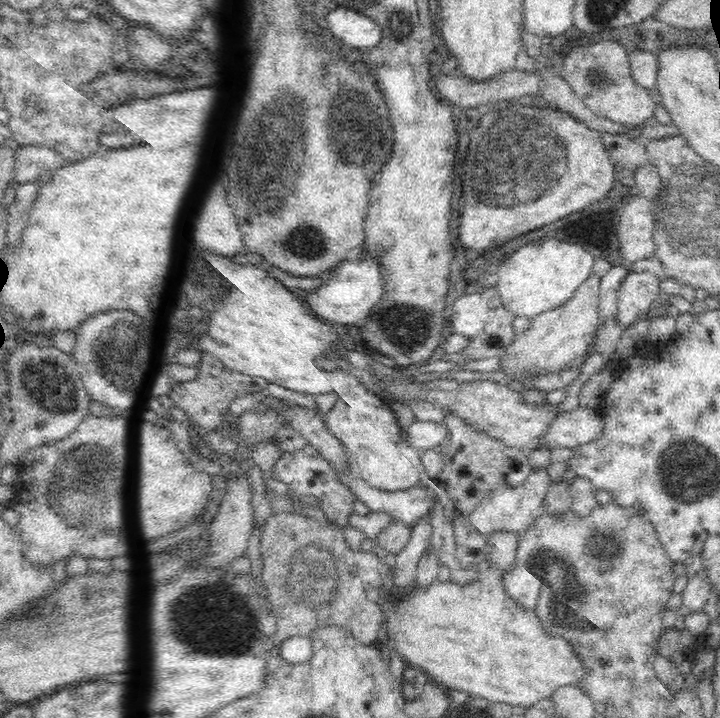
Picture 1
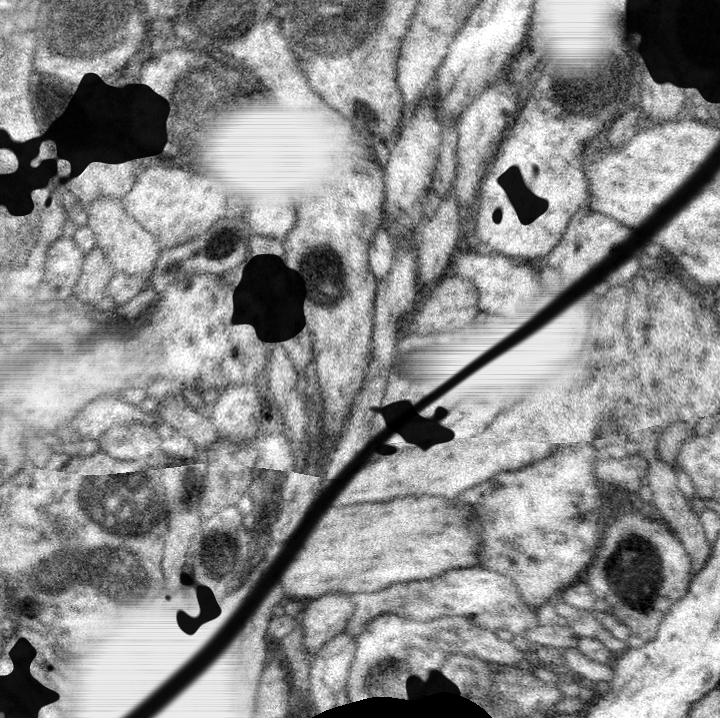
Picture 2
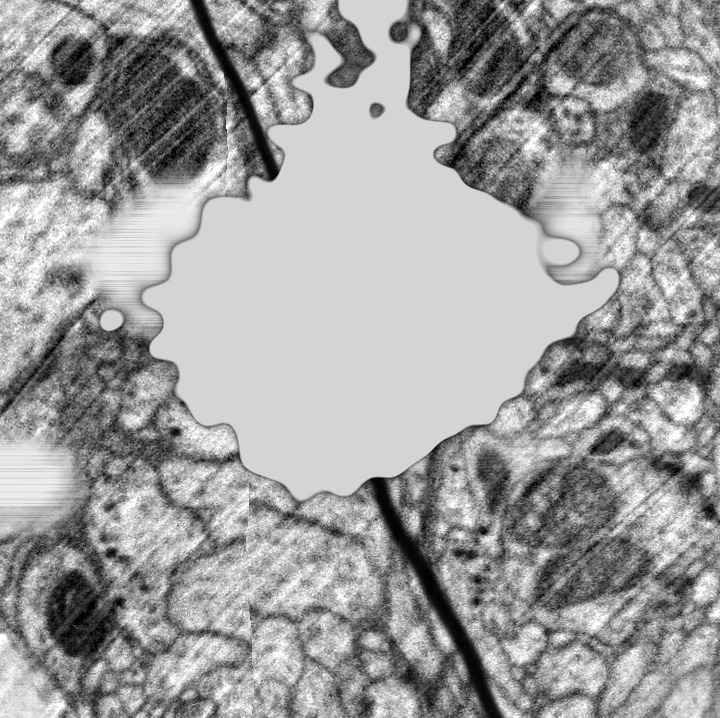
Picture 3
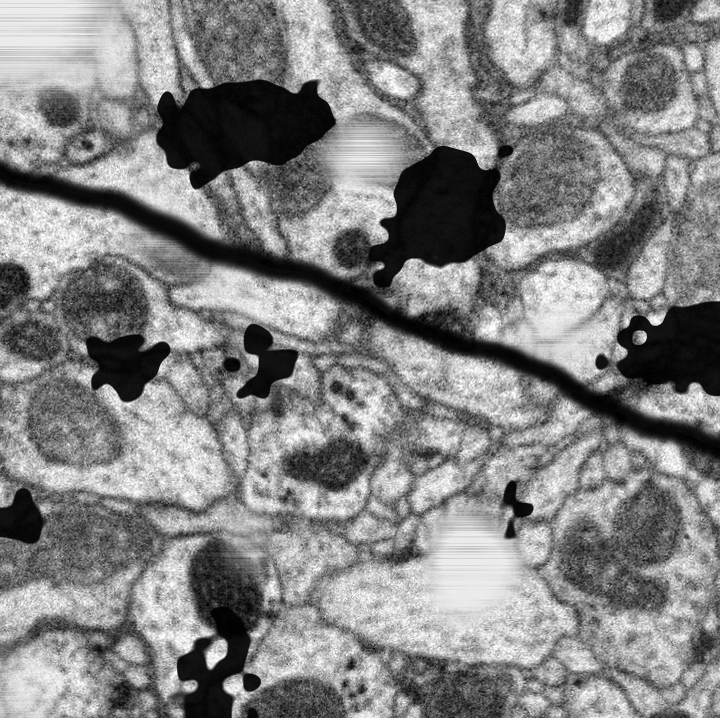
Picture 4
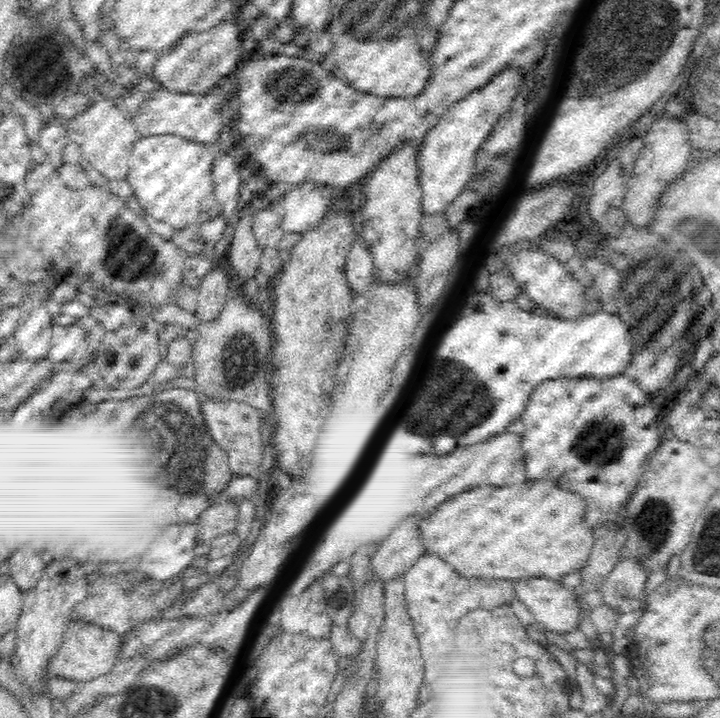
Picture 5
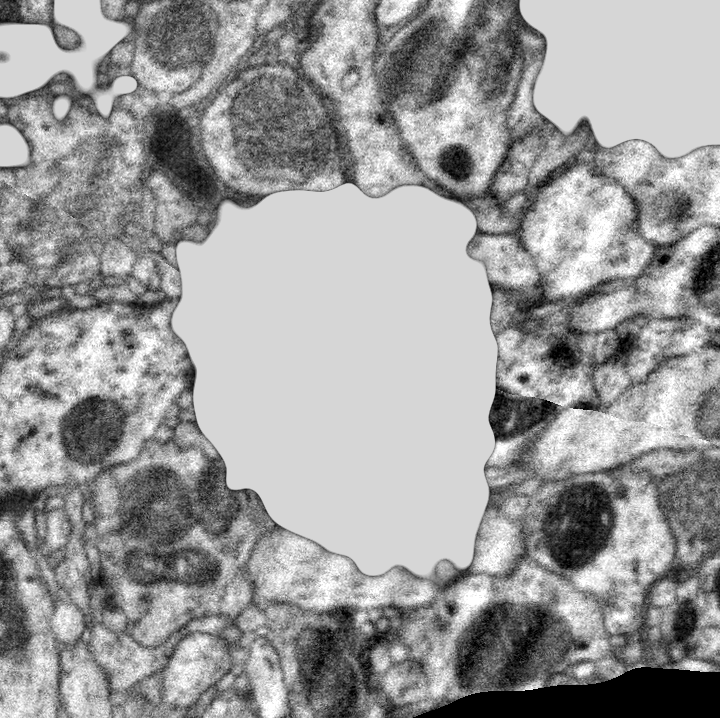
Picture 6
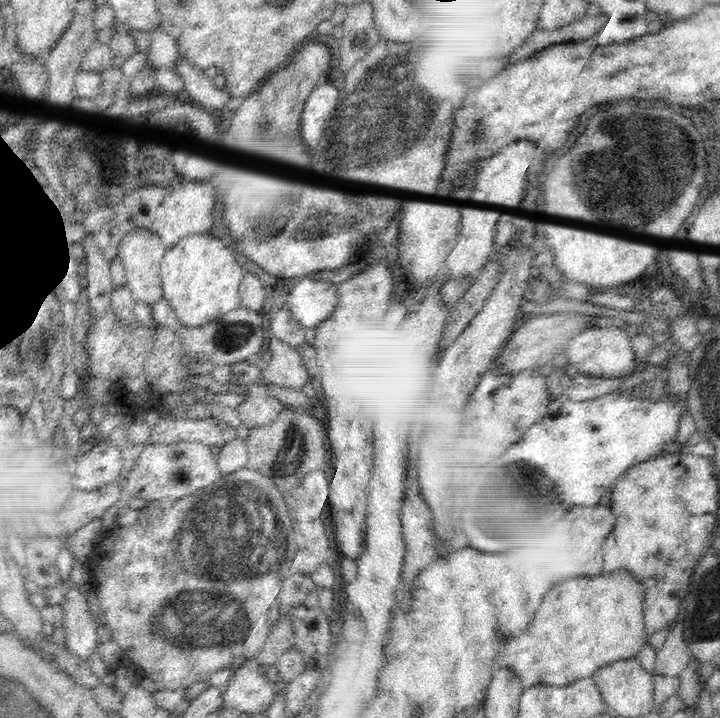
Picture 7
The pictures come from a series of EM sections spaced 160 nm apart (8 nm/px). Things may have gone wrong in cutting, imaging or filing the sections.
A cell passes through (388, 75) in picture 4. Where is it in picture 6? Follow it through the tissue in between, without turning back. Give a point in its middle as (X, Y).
(402, 2)

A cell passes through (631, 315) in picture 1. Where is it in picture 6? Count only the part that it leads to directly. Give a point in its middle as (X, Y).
(115, 259)

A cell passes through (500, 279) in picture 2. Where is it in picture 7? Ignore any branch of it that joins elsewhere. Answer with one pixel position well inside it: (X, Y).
(604, 352)

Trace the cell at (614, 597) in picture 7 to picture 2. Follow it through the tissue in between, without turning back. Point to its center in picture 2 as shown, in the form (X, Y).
(364, 547)

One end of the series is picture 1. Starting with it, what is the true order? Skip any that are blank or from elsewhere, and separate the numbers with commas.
1, 4, 6, 2, 3, 7, 5

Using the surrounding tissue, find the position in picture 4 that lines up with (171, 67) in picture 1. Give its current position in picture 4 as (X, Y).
(128, 106)

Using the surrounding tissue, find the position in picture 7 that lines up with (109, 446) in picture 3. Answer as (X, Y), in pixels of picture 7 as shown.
(690, 456)

